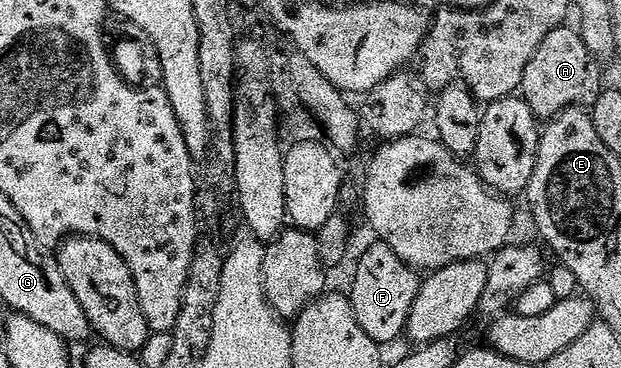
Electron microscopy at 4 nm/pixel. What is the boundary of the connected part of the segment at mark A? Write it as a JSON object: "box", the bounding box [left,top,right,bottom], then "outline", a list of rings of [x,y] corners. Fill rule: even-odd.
{"box":[520,25,603,121],"outline":[[[566,25],[555,29],[547,33],[547,37],[543,37],[543,45],[535,49],[535,57],[531,57],[527,73],[523,73],[520,98],[541,121],[551,120],[560,111],[572,107],[588,108],[603,90],[601,67],[597,63],[600,63],[598,56],[589,52],[576,26]]]}

